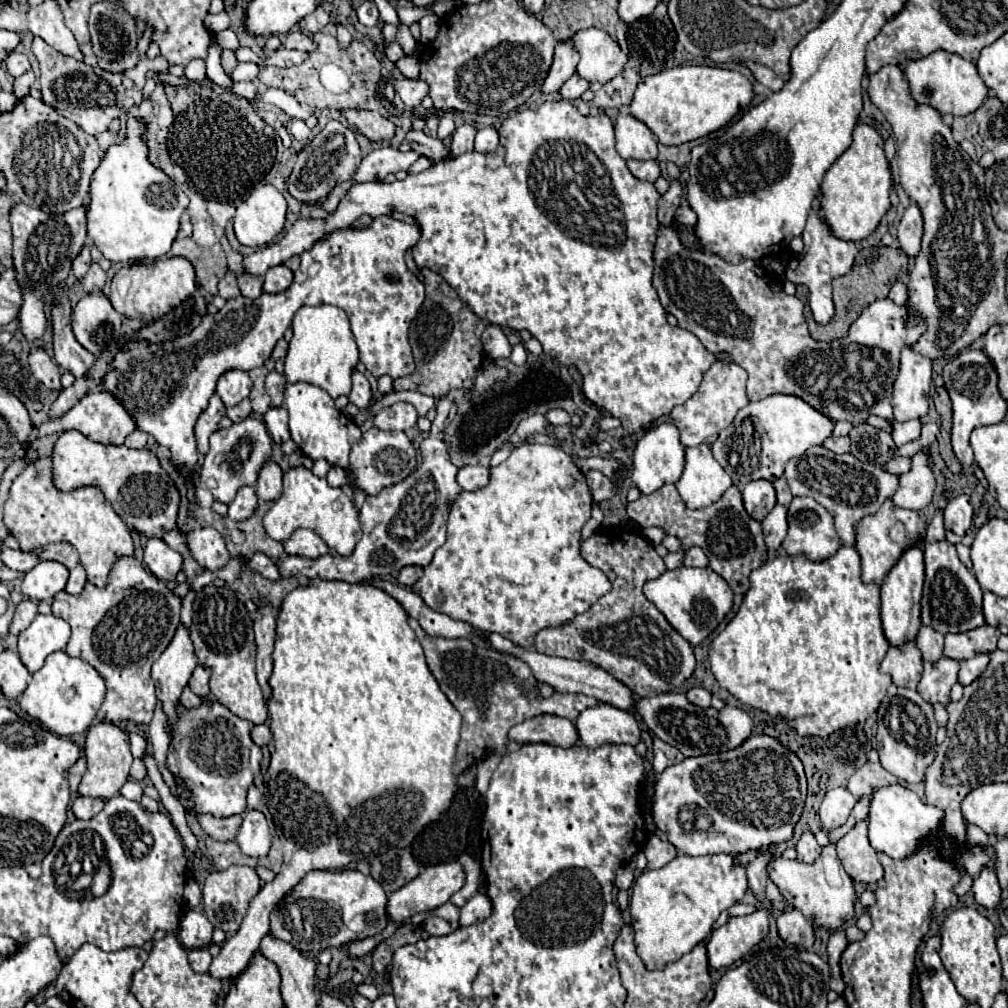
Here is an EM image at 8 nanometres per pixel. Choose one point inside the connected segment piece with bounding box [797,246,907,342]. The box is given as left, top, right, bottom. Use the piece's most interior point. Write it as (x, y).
(870, 278)

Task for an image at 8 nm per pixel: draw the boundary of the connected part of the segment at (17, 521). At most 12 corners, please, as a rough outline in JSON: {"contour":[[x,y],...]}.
{"contour":[[51,458],[13,480],[3,520],[21,550],[75,546],[105,586],[129,528],[97,486],[53,484]]}

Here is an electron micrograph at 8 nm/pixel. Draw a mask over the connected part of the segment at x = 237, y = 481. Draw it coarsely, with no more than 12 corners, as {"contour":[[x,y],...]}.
{"contour":[[247,416],[217,430],[201,484],[229,504],[255,484],[271,436]]}

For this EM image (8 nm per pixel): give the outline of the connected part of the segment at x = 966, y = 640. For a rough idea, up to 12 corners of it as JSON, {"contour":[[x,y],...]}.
{"contour":[[981,626],[947,634],[943,656],[967,660],[997,650],[1001,632]]}

